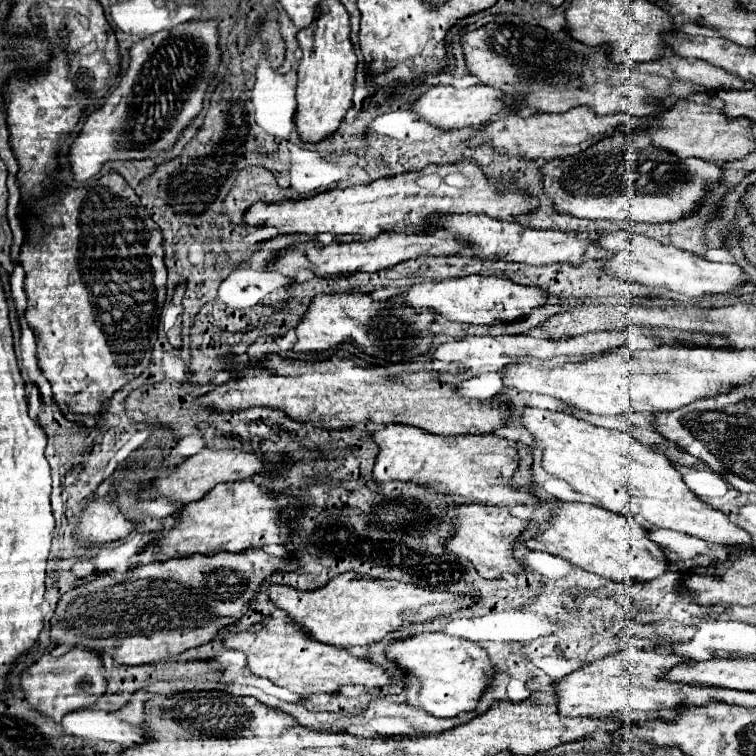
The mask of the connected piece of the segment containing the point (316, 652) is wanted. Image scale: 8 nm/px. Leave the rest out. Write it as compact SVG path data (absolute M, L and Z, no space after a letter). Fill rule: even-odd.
M274 614L260 630L252 632L228 632L224 640L226 648L238 648L248 656L248 668L262 678L268 678L276 686L288 688L294 694L336 694L342 686L360 684L364 688L382 688L392 684L392 676L366 658L356 658L342 648L326 646L314 640L306 630L298 628L286 614Z

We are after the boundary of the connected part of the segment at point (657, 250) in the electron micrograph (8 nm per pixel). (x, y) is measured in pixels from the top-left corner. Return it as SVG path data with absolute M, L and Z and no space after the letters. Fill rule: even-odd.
M626 230L602 232L602 234L596 234L596 238L598 238L596 242L602 248L606 248L614 254L610 260L602 262L606 272L610 276L618 276L618 278L624 278L630 282L668 288L668 290L684 294L688 298L700 298L704 294L730 294L748 282L746 272L736 264L708 262L694 252L680 250L670 244L662 244L662 242L656 242L646 236L630 234Z

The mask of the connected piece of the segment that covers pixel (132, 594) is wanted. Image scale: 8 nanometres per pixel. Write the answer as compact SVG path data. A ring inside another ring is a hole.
M252 548L238 554L218 552L210 556L192 554L184 558L170 558L164 562L132 568L124 574L124 580L110 574L98 576L98 580L86 582L62 596L52 618L50 638L56 644L82 644L86 648L94 648L96 652L106 652L114 648L114 660L126 666L166 660L190 648L212 642L222 628L236 624L238 618L244 616L246 606L260 592L260 584L274 572L294 572L294 564L286 564L286 558L270 556L262 548Z

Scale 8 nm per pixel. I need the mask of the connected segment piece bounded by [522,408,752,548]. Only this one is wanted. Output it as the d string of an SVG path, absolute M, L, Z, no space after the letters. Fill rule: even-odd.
M524 408L524 426L544 446L542 466L548 474L566 480L576 492L602 502L602 508L642 524L684 532L722 546L752 546L750 534L736 526L724 512L704 504L682 480L672 462L630 434L606 430L572 414Z

